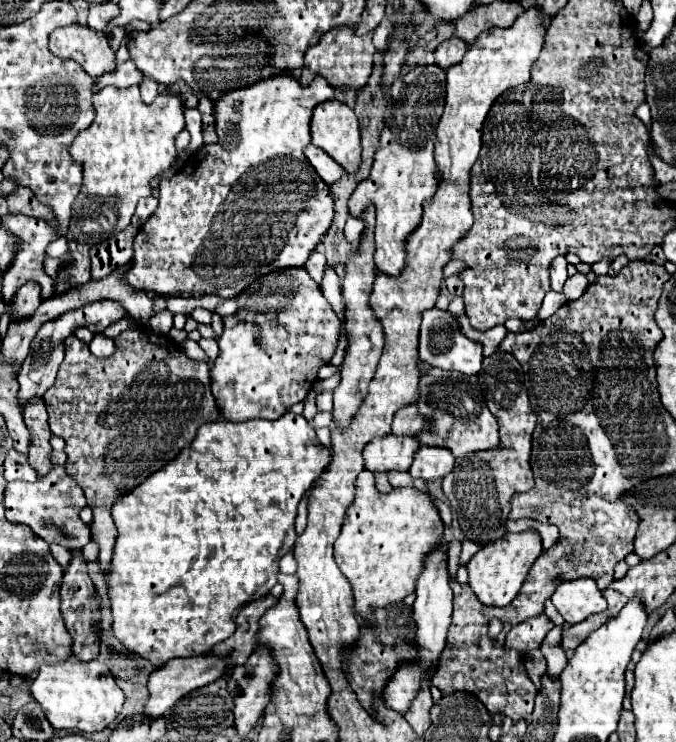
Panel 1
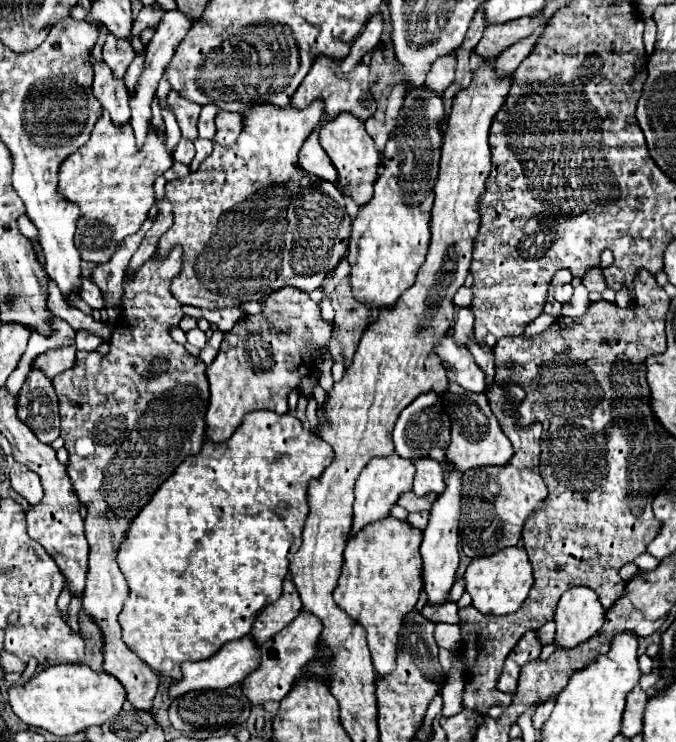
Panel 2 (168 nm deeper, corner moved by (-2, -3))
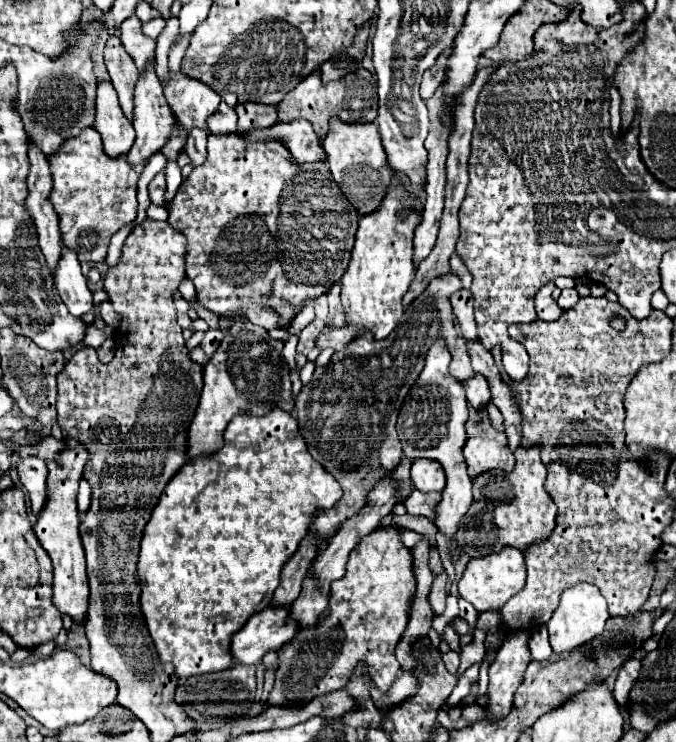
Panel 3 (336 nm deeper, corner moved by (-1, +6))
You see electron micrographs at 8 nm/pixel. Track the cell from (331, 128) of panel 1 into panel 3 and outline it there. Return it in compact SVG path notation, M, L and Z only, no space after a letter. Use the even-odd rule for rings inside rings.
M332 117L322 147L328 153L330 173L346 199L358 209L360 215L376 211L382 195L386 195L386 187L392 183L392 169L388 167L386 153L382 151L376 123L344 123L342 119Z

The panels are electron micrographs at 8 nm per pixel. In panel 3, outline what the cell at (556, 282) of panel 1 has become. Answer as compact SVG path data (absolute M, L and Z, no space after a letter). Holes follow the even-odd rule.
M572 287L572 289L562 289L562 293L560 293L560 297L558 297L558 305L562 307L562 309L570 309L570 307L574 307L576 305L576 301L580 299L580 295L578 295L578 291Z

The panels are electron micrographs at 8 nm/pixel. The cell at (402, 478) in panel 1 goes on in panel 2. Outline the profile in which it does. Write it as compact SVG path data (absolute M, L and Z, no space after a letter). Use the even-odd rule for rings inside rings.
M405 492L401 498L399 498L399 506L403 506L407 512L419 512L419 510L429 510L433 504L433 498L431 496L425 496L425 498L417 498L413 492Z

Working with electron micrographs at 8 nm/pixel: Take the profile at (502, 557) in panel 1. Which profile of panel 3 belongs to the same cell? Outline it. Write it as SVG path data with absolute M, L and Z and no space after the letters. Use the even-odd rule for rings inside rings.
M504 547L498 553L490 553L486 557L472 557L466 565L462 579L458 581L458 593L462 599L472 603L476 611L490 611L500 609L510 597L522 591L526 583L526 559L520 549Z

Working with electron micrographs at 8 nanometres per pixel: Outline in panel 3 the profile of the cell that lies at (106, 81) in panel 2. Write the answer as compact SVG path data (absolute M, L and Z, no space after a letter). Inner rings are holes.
M110 81L98 83L94 129L102 135L104 151L110 153L110 157L118 157L130 151L134 143L134 127L130 119L126 119L126 115L122 113L122 107Z

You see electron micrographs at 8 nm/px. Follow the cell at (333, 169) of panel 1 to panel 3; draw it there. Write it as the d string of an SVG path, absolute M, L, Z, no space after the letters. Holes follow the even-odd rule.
M296 119L290 123L274 123L268 129L258 129L246 133L246 139L258 141L258 139L282 139L286 143L288 151L294 155L298 163L314 163L314 161L326 161L326 151L310 127L310 121Z

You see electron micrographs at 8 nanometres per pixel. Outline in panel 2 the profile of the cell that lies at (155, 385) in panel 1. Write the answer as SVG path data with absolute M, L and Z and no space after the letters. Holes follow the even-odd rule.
M175 246L167 260L147 260L135 272L125 272L123 280L123 304L121 320L117 322L111 336L111 352L101 356L99 352L77 352L75 366L53 378L59 408L61 408L61 438L69 452L69 476L79 500L87 506L85 518L85 538L89 542L89 572L87 586L83 592L83 610L97 622L103 632L103 670L121 680L127 690L127 700L135 710L151 712L153 698L159 688L159 676L147 668L121 640L121 628L117 622L123 602L129 596L127 580L117 566L117 552L121 548L123 536L127 534L127 524L139 514L139 508L151 500L157 488L175 472L175 468L187 458L201 450L205 442L205 412L209 406L209 382L205 376L205 364L191 356L183 346L171 340L169 330L179 326L185 316L181 304L171 296L171 280L181 272L181 248ZM79 438L91 438L95 444L95 454L79 456L75 452L75 442Z

